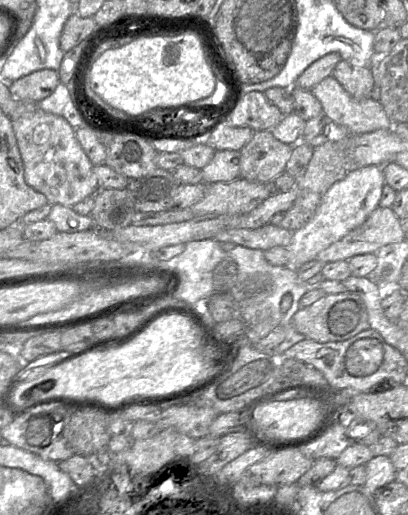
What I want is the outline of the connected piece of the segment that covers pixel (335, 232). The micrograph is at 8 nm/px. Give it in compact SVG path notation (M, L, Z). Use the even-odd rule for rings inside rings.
M376 165L359 167L344 179L334 183L322 197L313 218L305 226L293 232L292 240L286 247L289 251L286 267L297 270L303 264L315 260L319 252L363 224L379 207L384 185L382 166Z

